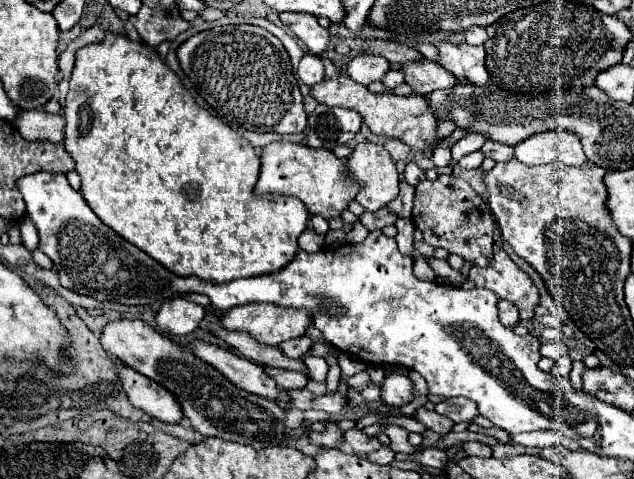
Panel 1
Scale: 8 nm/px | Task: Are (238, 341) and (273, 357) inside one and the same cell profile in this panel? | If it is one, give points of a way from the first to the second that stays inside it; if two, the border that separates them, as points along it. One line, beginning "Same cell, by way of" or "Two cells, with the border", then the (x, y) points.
Same cell, by way of (256, 349)

